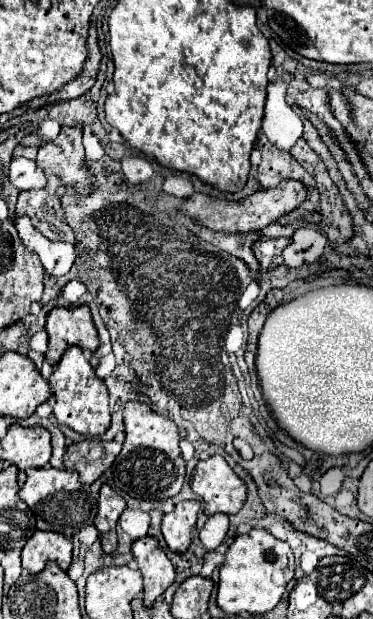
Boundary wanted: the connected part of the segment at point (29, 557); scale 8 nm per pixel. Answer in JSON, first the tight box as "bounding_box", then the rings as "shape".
{"bounding_box":[22,532,72,574],"shape":[[[34,532],[24,544],[22,568],[30,574],[38,574],[48,560],[54,560],[62,570],[68,570],[72,562],[72,542],[56,532]]]}

